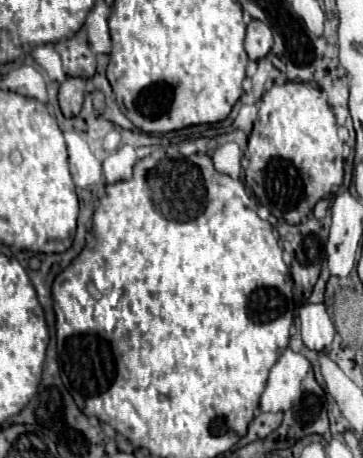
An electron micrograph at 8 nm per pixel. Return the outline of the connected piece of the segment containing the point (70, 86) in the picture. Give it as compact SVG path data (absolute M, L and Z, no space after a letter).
M67 77L59 87L59 107L65 117L79 115L83 107L85 81L81 77Z

